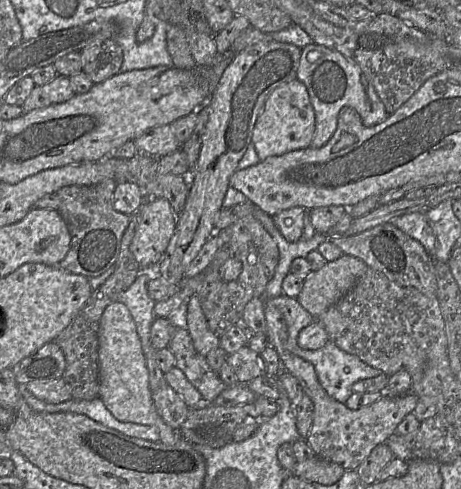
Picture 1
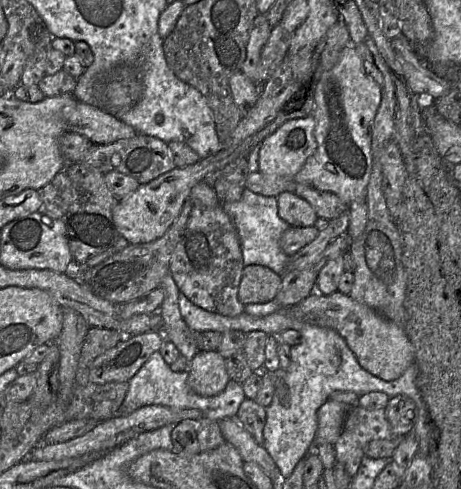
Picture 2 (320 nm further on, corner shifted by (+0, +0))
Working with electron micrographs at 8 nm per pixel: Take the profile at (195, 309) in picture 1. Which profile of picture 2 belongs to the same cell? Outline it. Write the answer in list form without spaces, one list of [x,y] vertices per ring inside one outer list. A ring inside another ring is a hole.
[[[197,351],[188,365],[188,374],[190,389],[206,397],[221,393],[230,381],[225,359],[218,351]]]

